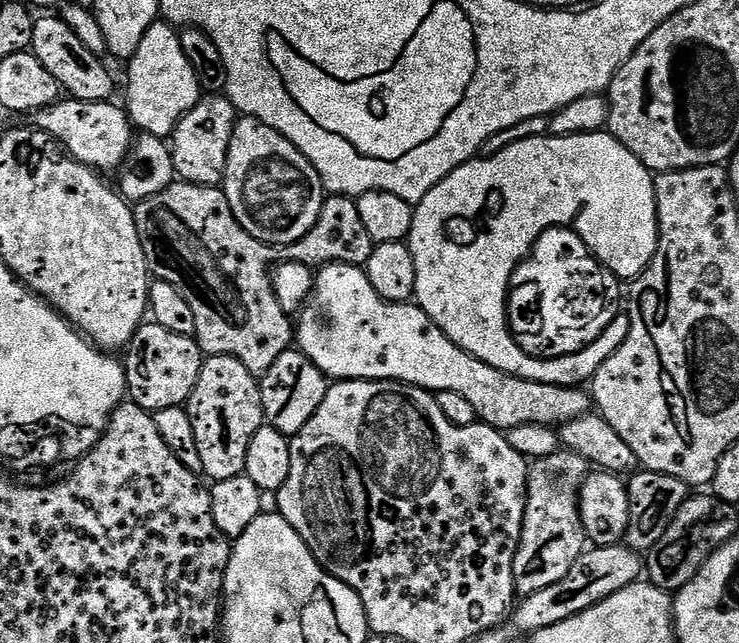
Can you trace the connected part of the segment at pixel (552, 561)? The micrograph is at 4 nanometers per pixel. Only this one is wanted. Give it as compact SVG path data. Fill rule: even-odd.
M557 450L541 460L531 461L528 470L528 505L524 515L518 550L514 554L512 574L516 596L523 598L570 574L570 566L586 551L584 527L580 521L580 487L590 465L578 454Z

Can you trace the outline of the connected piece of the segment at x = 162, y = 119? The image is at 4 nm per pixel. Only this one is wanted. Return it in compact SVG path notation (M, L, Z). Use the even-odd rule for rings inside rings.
M157 22L142 34L142 42L132 59L127 61L128 68L128 104L126 111L128 119L141 133L161 138L171 137L172 131L178 126L180 119L202 99L198 80L186 54L182 54L180 32L167 22Z

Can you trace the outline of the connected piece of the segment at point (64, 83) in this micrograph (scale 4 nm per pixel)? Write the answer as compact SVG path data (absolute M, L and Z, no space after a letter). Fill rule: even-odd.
M44 14L32 26L32 55L46 68L46 74L59 84L61 89L74 100L95 100L108 102L112 96L112 76L101 57L90 54L72 31L64 25L64 21L56 14Z

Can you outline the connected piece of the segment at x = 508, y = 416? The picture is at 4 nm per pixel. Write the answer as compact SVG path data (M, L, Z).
M325 264L315 273L314 279L310 285L310 291L307 300L304 301L299 309L300 317L294 320L294 340L298 345L299 351L303 352L308 359L314 362L314 366L318 366L318 370L324 373L325 377L331 378L333 381L341 380L396 380L399 384L410 384L413 388L424 388L430 393L437 392L453 392L454 394L462 394L462 398L466 398L466 402L470 402L470 406L474 406L477 417L483 423L489 424L492 428L507 430L517 428L520 424L547 424L549 426L559 426L577 420L579 416L589 415L590 412L590 396L587 391L580 388L559 388L553 384L539 384L533 380L519 380L517 376L507 376L502 370L494 370L494 366L486 366L486 362L482 362L478 358L474 358L470 354L466 354L454 342L450 342L450 338L446 338L443 330L437 326L431 318L420 309L420 305L415 302L407 304L390 304L379 296L374 290L374 286L370 286L370 278L367 271L363 267L354 264Z

